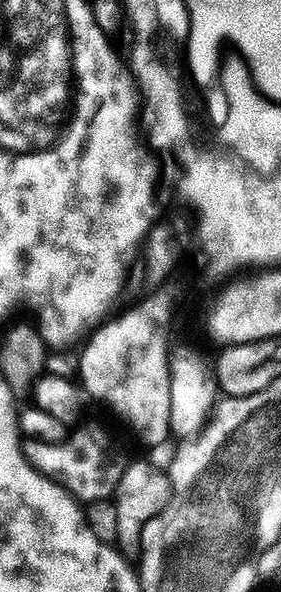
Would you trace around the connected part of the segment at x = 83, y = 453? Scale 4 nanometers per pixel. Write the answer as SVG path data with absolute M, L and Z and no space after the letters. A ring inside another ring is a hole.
M81 425L56 445L27 440L22 446L22 454L30 460L33 469L48 478L57 479L62 488L79 503L113 498L120 483L120 475L124 475L126 470L128 456L126 457L125 451L114 442L113 435L104 426Z

